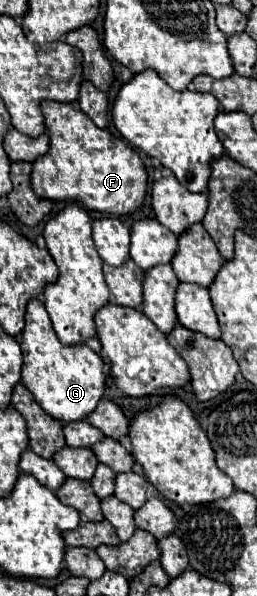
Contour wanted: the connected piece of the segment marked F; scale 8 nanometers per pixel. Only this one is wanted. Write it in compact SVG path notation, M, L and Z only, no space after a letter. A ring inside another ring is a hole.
M45 101L43 115L51 137L49 153L33 163L33 191L41 199L77 201L83 207L107 215L129 215L147 197L147 167L139 153L123 139L99 129L71 103Z

